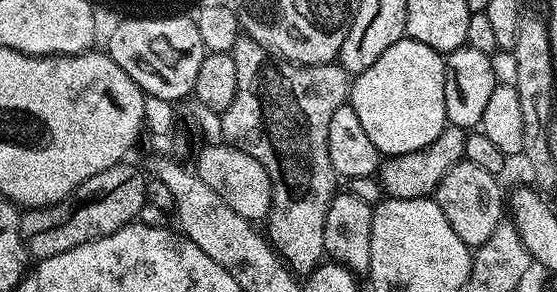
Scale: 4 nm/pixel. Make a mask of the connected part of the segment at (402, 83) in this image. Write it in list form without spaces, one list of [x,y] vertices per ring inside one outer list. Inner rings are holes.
[[[402,37],[392,44],[372,68],[353,79],[348,105],[360,116],[360,124],[368,140],[376,144],[379,155],[416,152],[448,125],[444,112],[444,80],[446,63],[439,51],[411,38]]]

